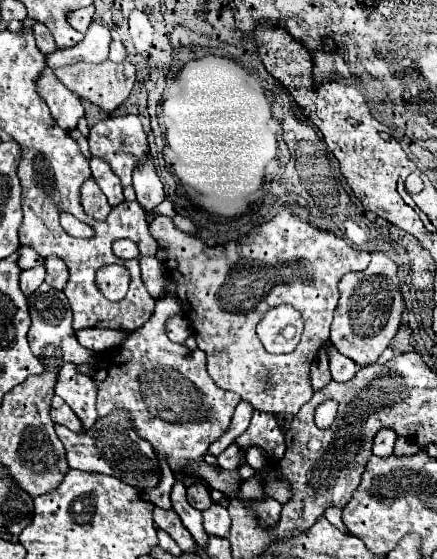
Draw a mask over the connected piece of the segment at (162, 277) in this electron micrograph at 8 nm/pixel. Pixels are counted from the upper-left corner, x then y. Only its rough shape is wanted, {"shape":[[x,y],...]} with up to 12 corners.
{"shape":[[141,257],[140,268],[147,292],[159,298],[168,279],[163,262]]}

